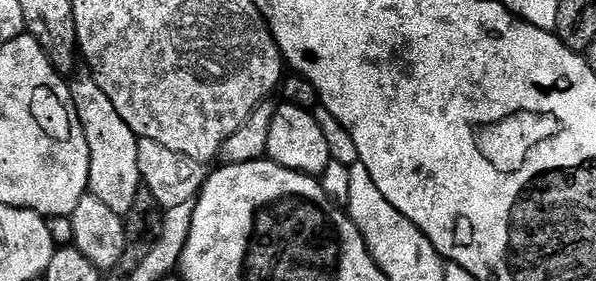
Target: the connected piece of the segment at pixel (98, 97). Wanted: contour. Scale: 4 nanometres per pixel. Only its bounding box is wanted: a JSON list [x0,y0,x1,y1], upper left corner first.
[69,81,143,214]

